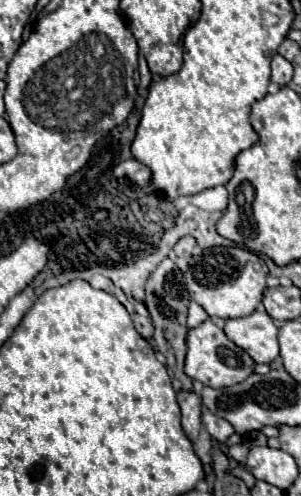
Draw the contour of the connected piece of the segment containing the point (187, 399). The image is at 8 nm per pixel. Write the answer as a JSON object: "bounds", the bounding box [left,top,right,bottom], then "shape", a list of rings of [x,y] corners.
{"bounds":[177,390,201,440],"shape":[[[181,390],[177,394],[177,402],[181,408],[181,426],[189,440],[195,440],[199,436],[201,428],[201,398],[195,392]]]}

